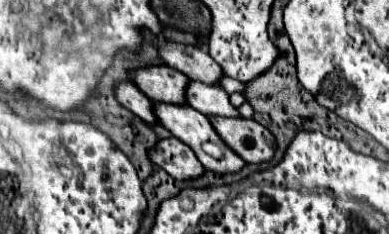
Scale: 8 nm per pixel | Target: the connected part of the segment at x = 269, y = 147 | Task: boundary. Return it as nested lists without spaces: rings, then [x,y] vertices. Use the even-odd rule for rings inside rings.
[[[211,118],[217,134],[249,164],[269,162],[275,154],[275,136],[255,120]]]

